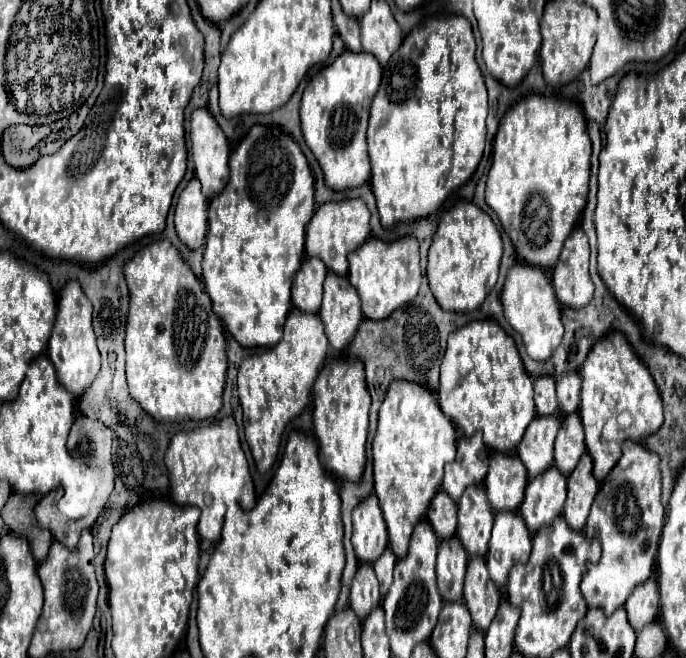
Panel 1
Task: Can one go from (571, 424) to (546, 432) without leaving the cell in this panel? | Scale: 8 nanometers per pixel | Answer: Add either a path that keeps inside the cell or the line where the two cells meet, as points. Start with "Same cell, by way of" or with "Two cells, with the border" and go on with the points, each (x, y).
Two cells, with the border (554, 465), (554, 446), (558, 430), (560, 429), (560, 416)

